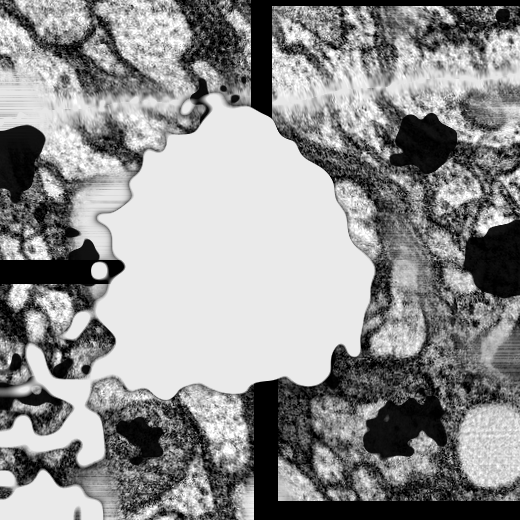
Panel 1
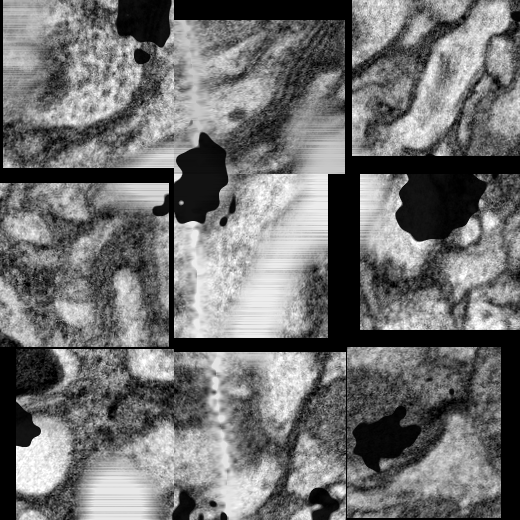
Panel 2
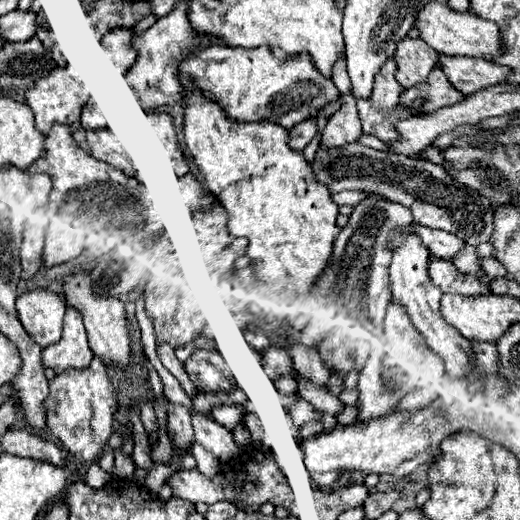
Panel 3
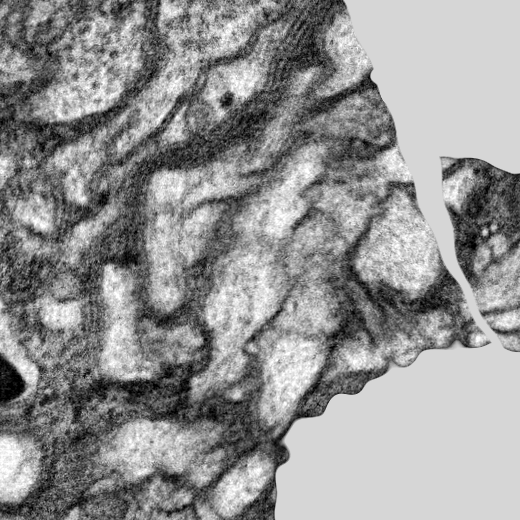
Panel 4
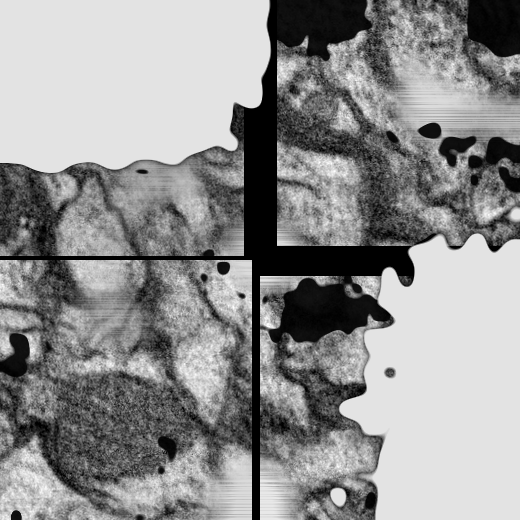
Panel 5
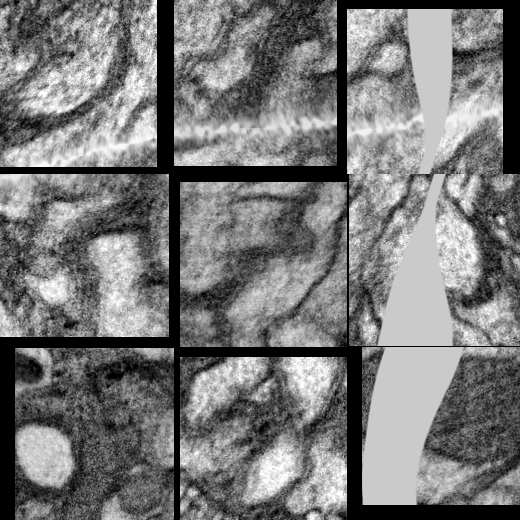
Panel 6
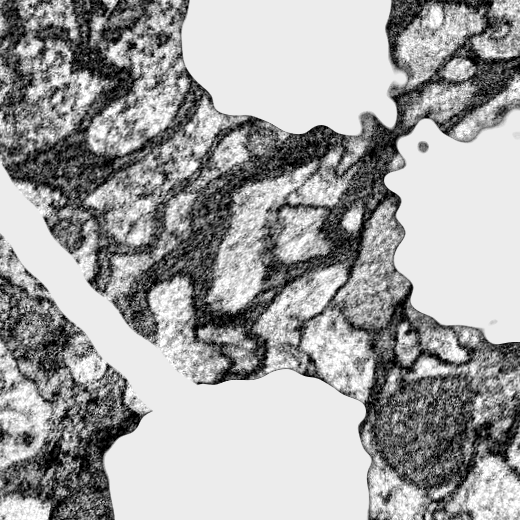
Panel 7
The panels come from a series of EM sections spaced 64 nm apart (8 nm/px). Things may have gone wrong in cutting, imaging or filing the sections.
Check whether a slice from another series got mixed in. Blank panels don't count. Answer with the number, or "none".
3

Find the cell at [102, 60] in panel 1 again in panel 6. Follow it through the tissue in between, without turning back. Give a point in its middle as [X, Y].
[391, 57]

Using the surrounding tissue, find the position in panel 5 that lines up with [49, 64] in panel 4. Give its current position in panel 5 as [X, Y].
[485, 55]

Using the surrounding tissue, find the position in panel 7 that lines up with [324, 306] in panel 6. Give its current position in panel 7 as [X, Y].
[347, 311]

